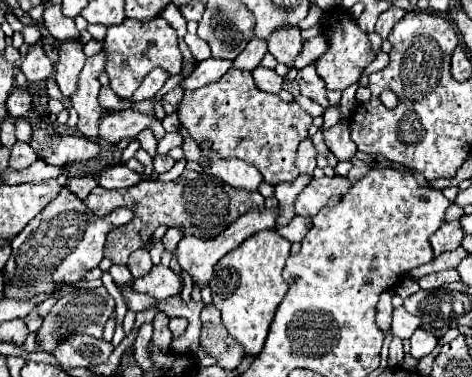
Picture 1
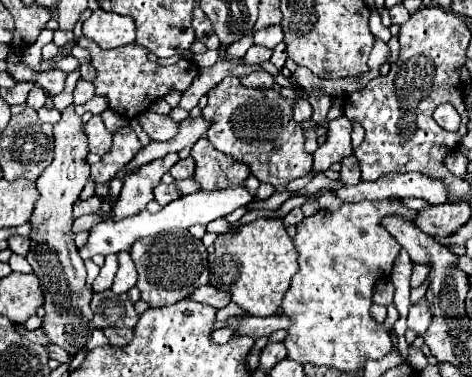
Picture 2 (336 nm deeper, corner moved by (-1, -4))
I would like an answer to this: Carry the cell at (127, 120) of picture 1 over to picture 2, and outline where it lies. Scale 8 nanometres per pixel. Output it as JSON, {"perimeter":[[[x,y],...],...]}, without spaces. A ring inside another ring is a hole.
{"perimeter":[[[144,111],[136,117],[140,127],[150,135],[152,141],[166,141],[178,133],[178,123],[172,121],[168,115],[160,115],[154,111]]]}

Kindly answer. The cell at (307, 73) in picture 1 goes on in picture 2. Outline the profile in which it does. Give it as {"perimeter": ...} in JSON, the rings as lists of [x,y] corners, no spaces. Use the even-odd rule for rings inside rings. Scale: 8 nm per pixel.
{"perimeter":[[[338,117],[328,121],[326,143],[320,145],[314,153],[314,165],[312,165],[314,173],[324,173],[332,163],[338,163],[354,153],[350,145],[350,131],[352,131],[352,121],[348,117]]]}

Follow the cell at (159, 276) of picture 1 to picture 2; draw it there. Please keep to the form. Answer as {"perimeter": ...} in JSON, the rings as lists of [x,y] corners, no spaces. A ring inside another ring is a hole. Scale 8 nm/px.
{"perimeter":[[[202,285],[198,287],[192,295],[190,295],[192,301],[198,301],[198,303],[206,303],[214,309],[220,309],[220,307],[226,307],[230,303],[230,295],[224,295],[222,291],[214,289],[212,285]]]}

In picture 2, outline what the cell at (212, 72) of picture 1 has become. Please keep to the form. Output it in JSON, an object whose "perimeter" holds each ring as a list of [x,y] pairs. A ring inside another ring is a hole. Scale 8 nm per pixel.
{"perimeter":[[[252,45],[252,47],[246,51],[246,55],[242,57],[242,61],[248,63],[248,65],[256,65],[256,63],[264,63],[264,61],[268,61],[270,55],[272,55],[272,49]]]}

